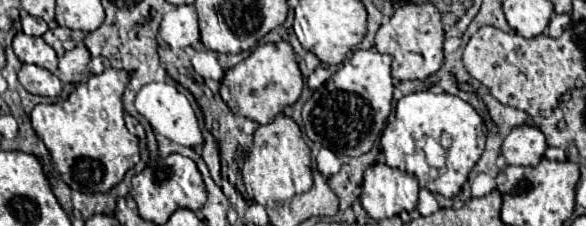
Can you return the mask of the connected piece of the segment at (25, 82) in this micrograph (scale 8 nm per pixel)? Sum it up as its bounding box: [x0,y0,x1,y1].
[18,64,62,98]

